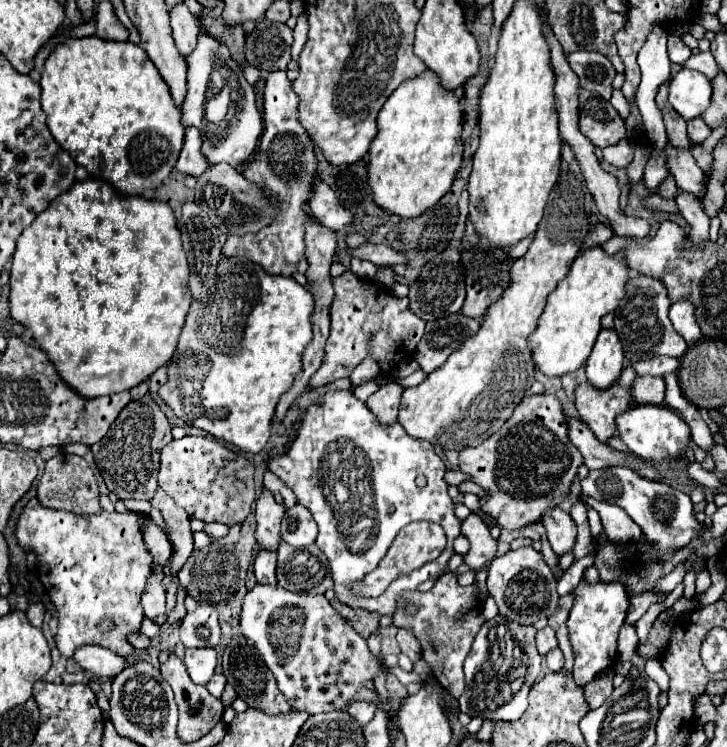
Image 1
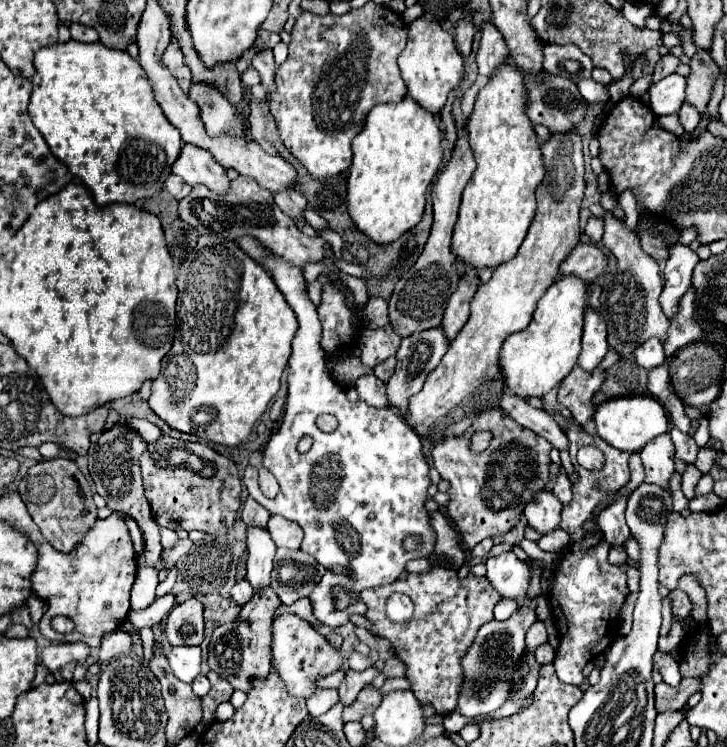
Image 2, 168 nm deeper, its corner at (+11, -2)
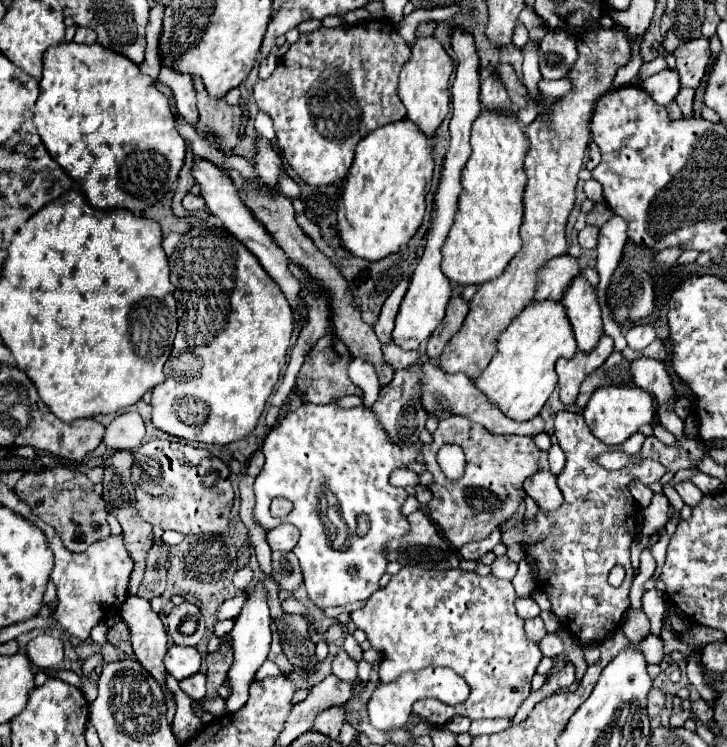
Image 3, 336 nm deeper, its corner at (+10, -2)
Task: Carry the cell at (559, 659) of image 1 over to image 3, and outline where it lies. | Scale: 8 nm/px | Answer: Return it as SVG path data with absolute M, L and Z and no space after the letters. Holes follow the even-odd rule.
M546 634L538 646L540 646L544 656L562 656L562 658L566 658L564 646L562 646L562 642L556 634Z

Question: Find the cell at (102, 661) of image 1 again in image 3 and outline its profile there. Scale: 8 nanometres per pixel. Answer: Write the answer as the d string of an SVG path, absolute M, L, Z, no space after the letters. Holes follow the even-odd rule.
M42 634L28 642L26 656L30 658L32 664L40 666L42 670L60 668L62 660L64 660L64 644L62 644L62 640L50 636L50 634Z

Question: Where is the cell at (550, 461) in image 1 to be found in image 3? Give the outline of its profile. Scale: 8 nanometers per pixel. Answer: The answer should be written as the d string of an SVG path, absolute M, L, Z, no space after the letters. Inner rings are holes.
M456 414L440 418L438 430L434 432L434 442L422 448L422 456L428 472L434 476L434 484L430 486L434 498L428 504L430 518L456 548L488 538L492 530L500 528L508 518L512 518L526 496L522 484L540 470L540 448L530 436L492 434L482 428L482 424L474 424L470 418ZM444 444L458 444L466 454L466 472L458 482L450 482L436 462L436 454Z

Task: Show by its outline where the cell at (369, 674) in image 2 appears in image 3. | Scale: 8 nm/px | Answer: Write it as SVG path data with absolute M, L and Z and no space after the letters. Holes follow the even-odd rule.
M340 652L332 662L332 674L344 682L356 682L358 680L356 662L350 660L350 656L346 652Z

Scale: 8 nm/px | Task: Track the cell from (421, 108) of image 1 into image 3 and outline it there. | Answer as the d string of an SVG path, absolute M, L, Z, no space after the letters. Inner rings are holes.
M408 118L386 124L356 146L356 156L344 180L342 202L337 210L338 232L342 244L358 258L380 260L394 252L416 234L426 212L426 186L432 180L432 146L422 130Z

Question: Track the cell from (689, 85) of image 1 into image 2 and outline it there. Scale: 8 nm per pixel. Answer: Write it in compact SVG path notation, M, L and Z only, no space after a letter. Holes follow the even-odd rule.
M669 74L663 80L651 84L649 98L653 112L657 112L657 116L679 112L681 104L685 102L685 88L687 80L679 74Z

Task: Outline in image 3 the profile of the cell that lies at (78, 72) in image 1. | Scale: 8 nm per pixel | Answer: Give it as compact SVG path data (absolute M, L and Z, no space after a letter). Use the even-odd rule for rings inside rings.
M62 42L46 50L40 96L34 106L34 126L50 156L80 182L86 200L100 210L126 208L134 214L142 214L162 200L184 164L186 142L176 132L168 98L158 92L152 78L142 74L130 58L102 48L98 42Z

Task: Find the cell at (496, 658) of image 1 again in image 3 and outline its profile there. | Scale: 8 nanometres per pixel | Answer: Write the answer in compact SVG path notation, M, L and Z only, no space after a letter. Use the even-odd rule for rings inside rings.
M518 598L516 600L516 610L518 610L518 616L524 618L524 620L536 618L540 614L540 608L532 598Z

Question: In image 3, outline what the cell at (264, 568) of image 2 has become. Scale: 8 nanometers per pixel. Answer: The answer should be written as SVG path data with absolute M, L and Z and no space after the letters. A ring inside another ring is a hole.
M258 580L254 590L248 592L246 602L236 618L236 624L230 632L232 636L232 648L234 648L234 664L228 670L225 684L230 685L230 698L226 700L226 712L234 714L236 710L240 710L246 700L249 698L249 688L254 680L256 670L262 666L262 662L266 660L268 652L270 652L270 640L272 640L272 632L270 632L270 612L268 612L268 602L266 602L266 584L264 580Z

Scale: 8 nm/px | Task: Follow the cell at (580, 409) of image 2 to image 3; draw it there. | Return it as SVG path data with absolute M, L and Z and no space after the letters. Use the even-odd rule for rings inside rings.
M602 336L598 346L592 352L576 352L574 358L570 360L560 360L558 362L558 388L560 388L560 400L566 406L572 406L576 402L580 384L584 378L596 368L604 364L604 360L612 354L614 350L614 340L610 336Z

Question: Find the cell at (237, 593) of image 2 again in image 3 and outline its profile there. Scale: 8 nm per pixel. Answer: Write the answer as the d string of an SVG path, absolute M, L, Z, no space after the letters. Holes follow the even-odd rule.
M246 566L234 574L234 586L240 590L246 590L246 586L252 582L252 570Z

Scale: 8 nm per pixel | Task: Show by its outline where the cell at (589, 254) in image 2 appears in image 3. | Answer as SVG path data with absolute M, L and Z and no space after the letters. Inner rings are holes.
M564 254L550 260L550 264L546 264L546 268L542 268L540 272L538 296L534 296L534 300L562 300L562 296L566 294L576 276L580 276L578 258Z

